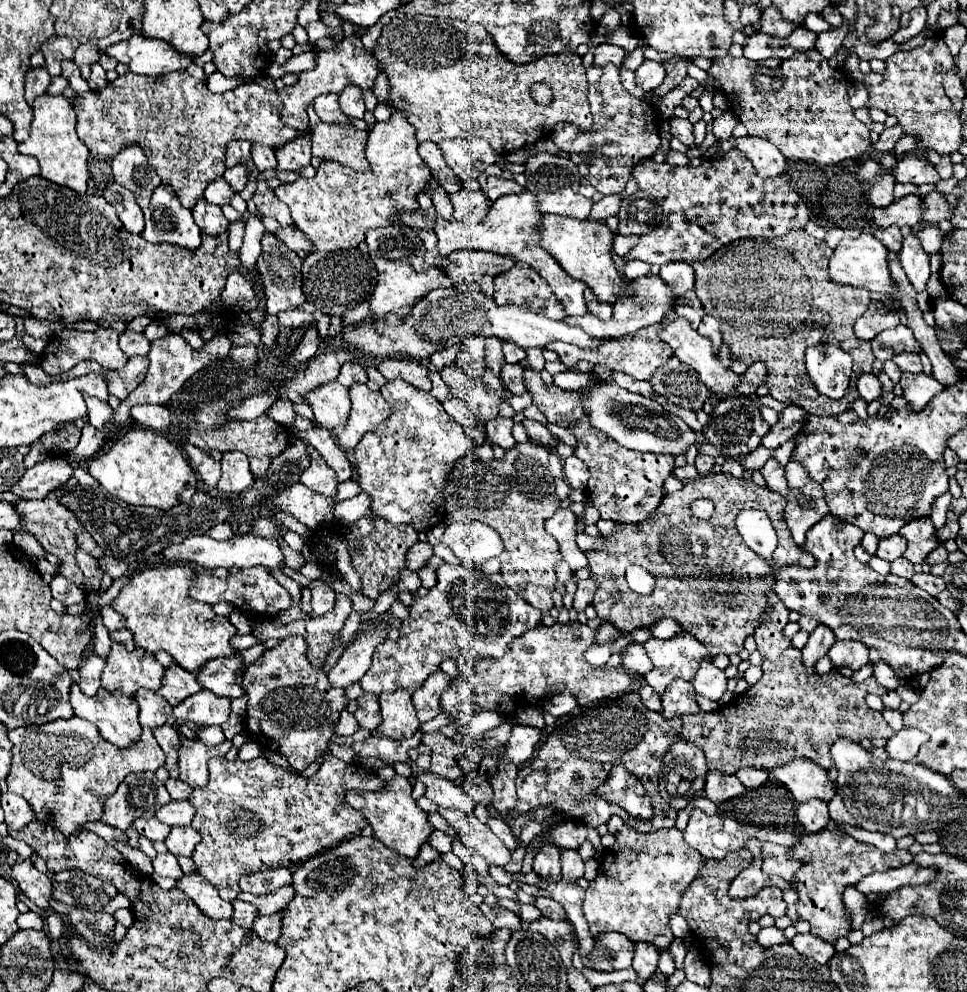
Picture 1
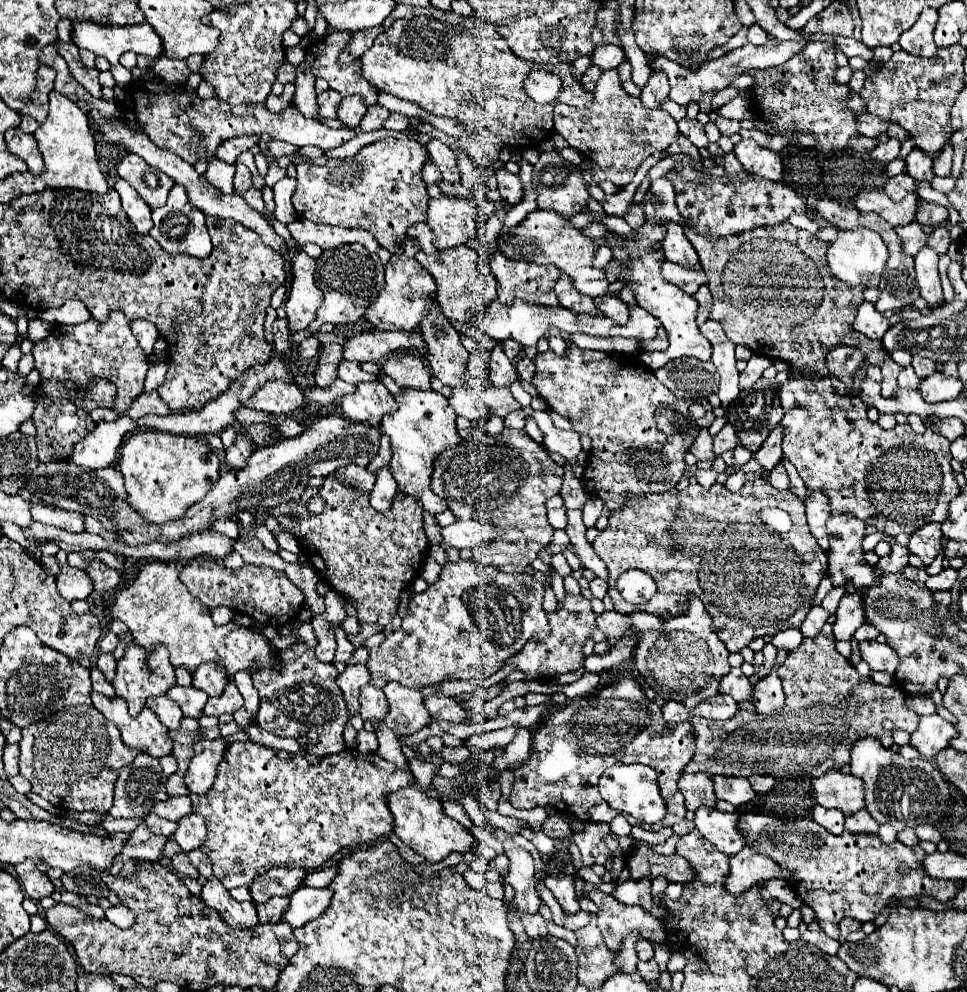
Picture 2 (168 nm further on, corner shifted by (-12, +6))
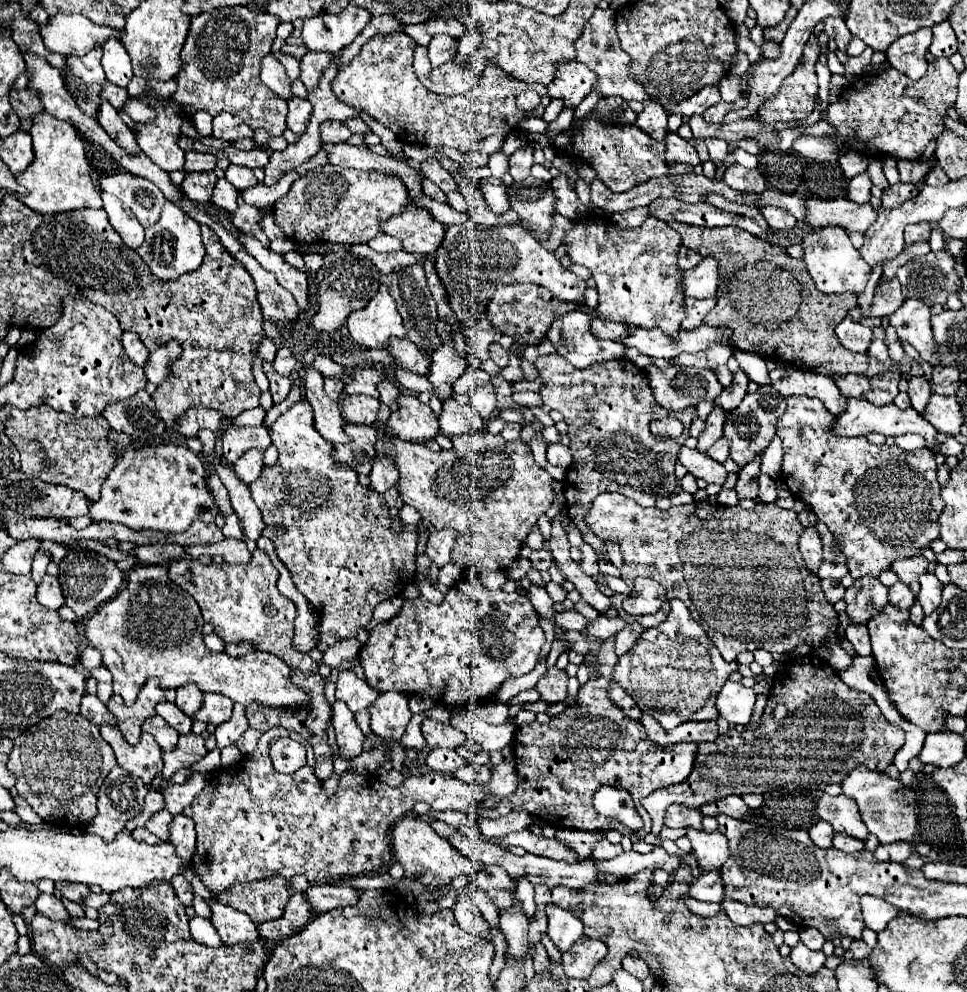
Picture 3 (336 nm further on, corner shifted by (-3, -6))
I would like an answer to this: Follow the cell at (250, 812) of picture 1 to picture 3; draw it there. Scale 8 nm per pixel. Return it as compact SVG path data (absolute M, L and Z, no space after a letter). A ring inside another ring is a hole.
M272 727L268 729L260 739L254 753L242 757L240 763L232 767L222 767L214 771L208 777L206 787L196 795L192 803L192 819L196 823L198 843L196 853L192 857L192 869L200 877L200 881L212 891L222 893L234 883L250 883L264 879L268 875L306 875L310 879L310 885L318 885L324 881L332 881L338 877L358 877L358 875L376 875L380 873L390 861L390 829L392 825L406 815L406 811L412 809L416 801L426 801L436 811L466 811L470 805L482 801L490 793L500 799L509 797L518 786L515 765L506 761L496 765L492 769L492 775L488 785L472 787L454 775L444 773L426 773L420 777L408 777L400 787L390 787L386 783L380 783L376 777L368 775L356 775L352 771L346 771L340 779L340 793L328 797L322 789L322 781L314 775L314 751L312 745L300 735L286 727ZM276 737L292 737L296 741L304 741L304 747L308 749L308 763L298 769L292 775L284 775L274 771L270 761L270 741Z

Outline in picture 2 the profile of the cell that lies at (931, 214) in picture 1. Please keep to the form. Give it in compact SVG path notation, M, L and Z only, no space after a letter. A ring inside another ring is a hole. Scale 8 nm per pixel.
M921 203L917 209L917 223L921 225L929 225L929 227L937 227L939 223L947 221L949 211L947 207L939 205L939 203Z

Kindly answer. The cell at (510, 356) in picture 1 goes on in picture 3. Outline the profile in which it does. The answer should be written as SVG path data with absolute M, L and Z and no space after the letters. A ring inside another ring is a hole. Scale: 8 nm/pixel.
M492 343L490 345L490 359L498 365L498 367L508 367L510 365L510 351L506 351L502 345Z

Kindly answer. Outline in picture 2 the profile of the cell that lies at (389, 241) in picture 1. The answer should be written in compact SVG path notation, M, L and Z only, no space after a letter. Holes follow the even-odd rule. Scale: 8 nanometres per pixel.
M409 235L403 237L399 243L401 253L391 255L391 259L385 265L385 287L377 301L367 309L365 319L375 325L377 329L395 329L395 331L413 331L421 323L421 315L429 311L429 303L437 297L437 283L433 283L433 277L429 271L421 269L421 263L417 263L415 255L421 251L421 243Z

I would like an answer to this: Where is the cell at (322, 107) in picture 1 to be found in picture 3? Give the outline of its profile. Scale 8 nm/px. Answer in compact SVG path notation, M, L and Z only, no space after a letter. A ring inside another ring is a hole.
M292 97L288 101L288 115L286 115L286 127L294 133L304 133L306 131L306 123L310 119L312 113L312 105L306 99L300 97Z

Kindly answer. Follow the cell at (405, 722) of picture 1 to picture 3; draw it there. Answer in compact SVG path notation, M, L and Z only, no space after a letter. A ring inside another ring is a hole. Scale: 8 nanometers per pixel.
M396 691L380 693L376 703L372 703L368 711L372 733L386 741L400 741L412 717L406 697Z

